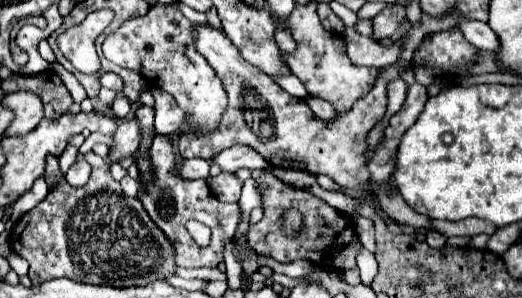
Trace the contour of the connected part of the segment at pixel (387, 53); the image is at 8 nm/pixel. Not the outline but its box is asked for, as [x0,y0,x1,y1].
[341,28,403,68]

